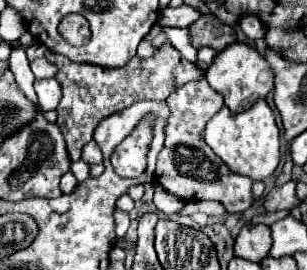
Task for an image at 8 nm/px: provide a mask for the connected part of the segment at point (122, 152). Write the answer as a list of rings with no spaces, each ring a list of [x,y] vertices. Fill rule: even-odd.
[[[147,116],[131,136],[127,136],[111,155],[111,164],[117,175],[137,178],[147,168],[147,150],[151,142],[151,116]]]

